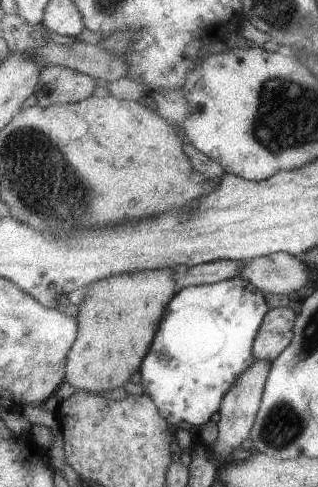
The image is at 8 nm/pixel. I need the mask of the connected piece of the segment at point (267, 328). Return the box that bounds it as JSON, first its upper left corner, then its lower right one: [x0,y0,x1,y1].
[254,308,298,362]

